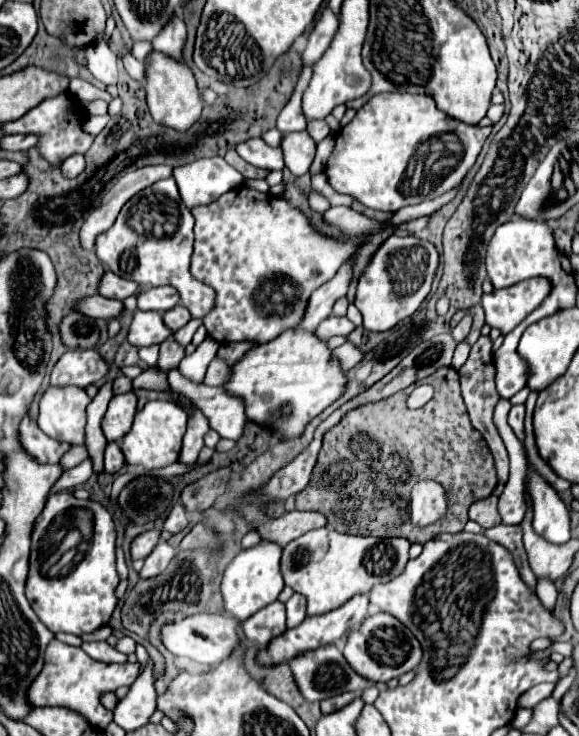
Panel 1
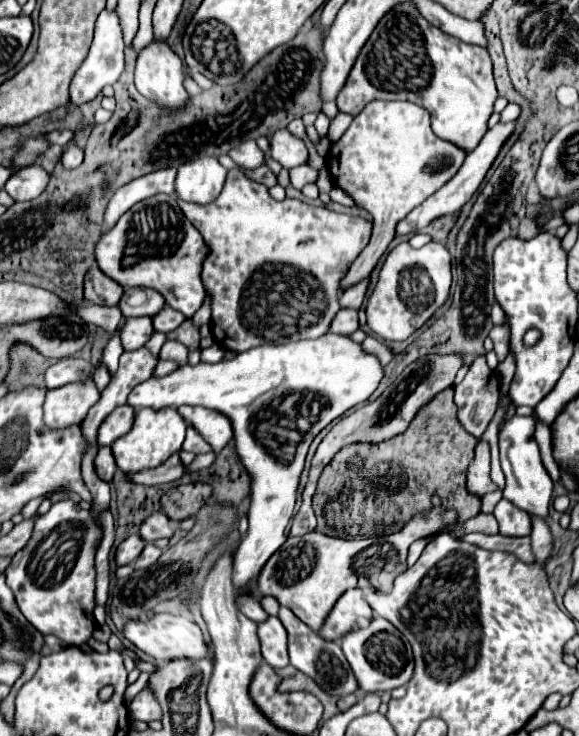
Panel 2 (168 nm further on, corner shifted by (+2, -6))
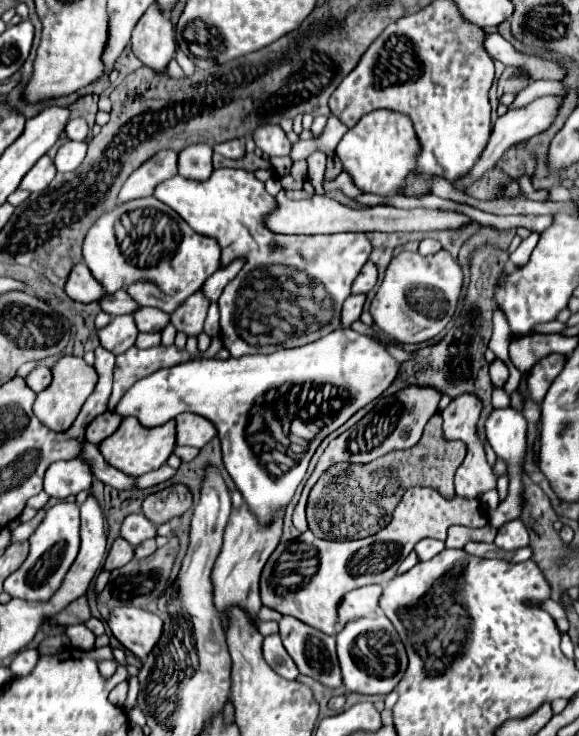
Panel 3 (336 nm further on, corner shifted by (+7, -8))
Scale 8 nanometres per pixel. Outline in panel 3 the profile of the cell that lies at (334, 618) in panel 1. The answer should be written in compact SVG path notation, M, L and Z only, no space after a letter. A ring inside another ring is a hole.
M364 586L348 592L338 608L340 624L346 624L350 620L370 616L378 610L378 600L382 594L382 586Z

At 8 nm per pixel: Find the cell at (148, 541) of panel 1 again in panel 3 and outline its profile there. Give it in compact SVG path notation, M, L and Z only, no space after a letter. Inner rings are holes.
M116 538L110 548L110 554L104 562L104 570L108 570L108 572L116 570L116 568L128 564L132 558L134 558L134 546L130 542L126 542L124 538Z

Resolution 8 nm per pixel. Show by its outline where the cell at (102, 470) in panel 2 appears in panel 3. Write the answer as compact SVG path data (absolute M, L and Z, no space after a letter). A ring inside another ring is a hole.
M80 458L66 460L66 462L54 462L46 470L43 490L48 496L64 500L70 494L88 490L92 486L92 480L94 476L92 476L90 466Z

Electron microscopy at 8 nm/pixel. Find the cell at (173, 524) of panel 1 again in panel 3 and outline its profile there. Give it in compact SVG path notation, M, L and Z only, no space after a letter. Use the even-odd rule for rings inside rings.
M130 514L122 522L120 536L128 540L132 546L138 546L148 538L156 538L156 526L144 514Z

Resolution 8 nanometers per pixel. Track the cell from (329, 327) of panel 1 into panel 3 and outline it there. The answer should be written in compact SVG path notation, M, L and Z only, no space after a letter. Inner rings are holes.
M352 294L352 296L344 302L344 308L342 308L342 326L344 326L344 328L348 328L354 320L360 318L364 302L366 302L366 294Z

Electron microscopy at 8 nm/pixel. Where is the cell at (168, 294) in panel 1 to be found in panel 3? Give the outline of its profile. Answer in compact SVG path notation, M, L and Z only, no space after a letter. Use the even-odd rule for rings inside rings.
M118 290L114 294L104 294L104 298L100 300L100 308L110 316L120 316L132 314L138 308L138 304L124 290Z

